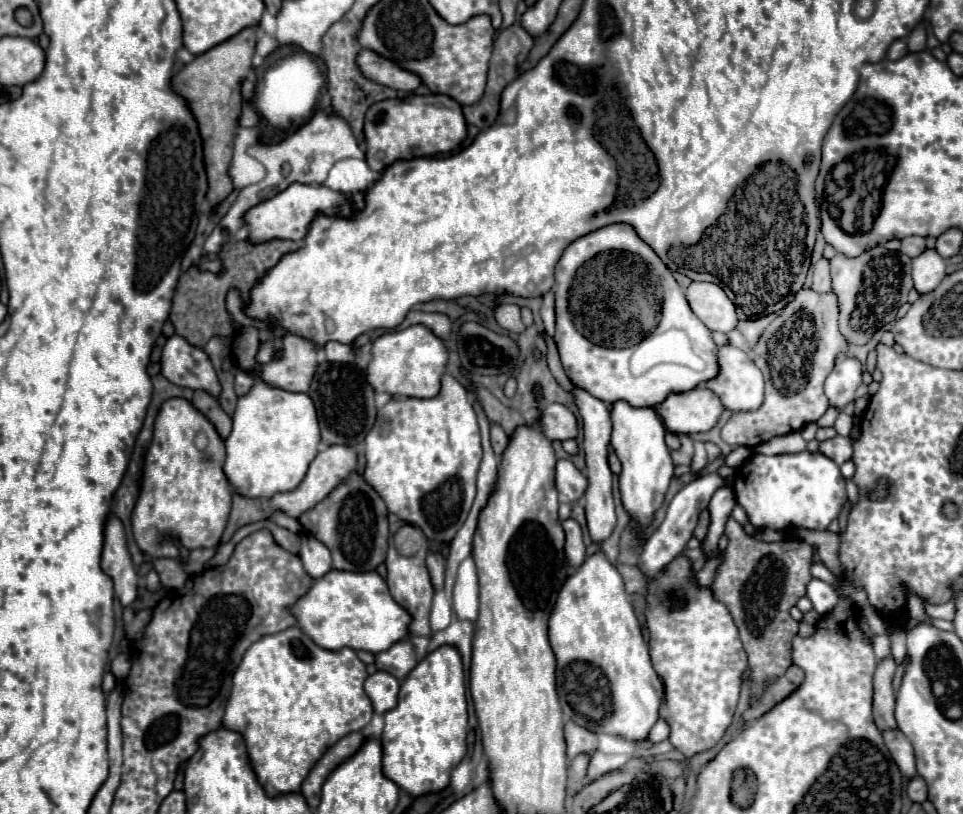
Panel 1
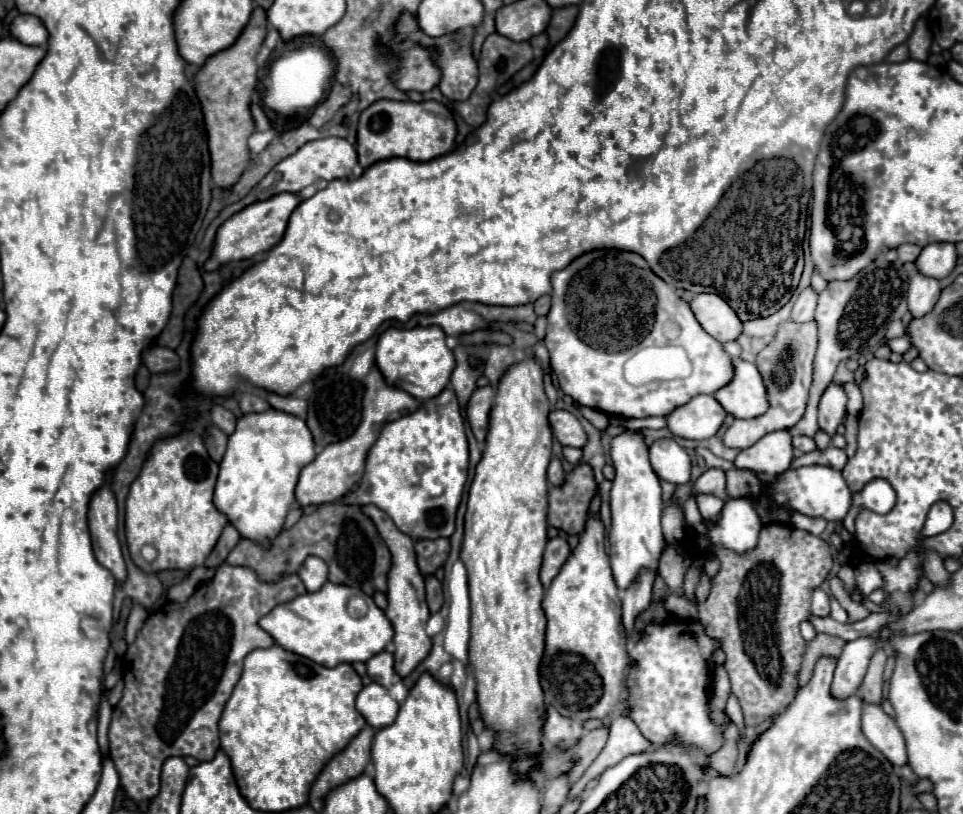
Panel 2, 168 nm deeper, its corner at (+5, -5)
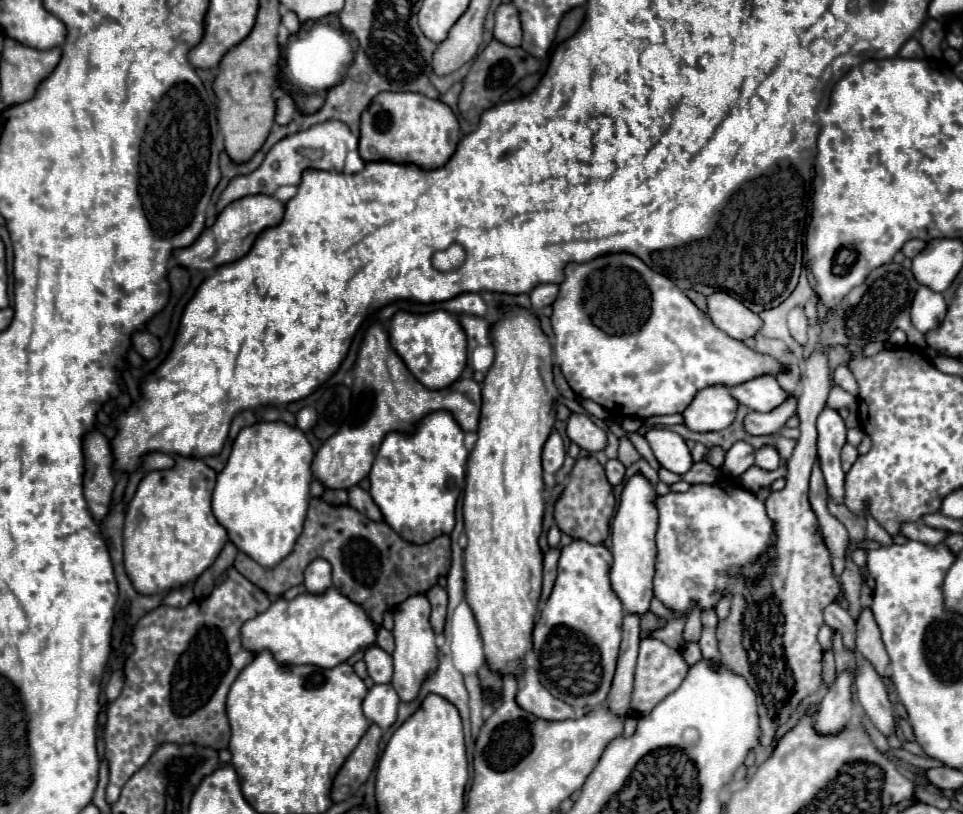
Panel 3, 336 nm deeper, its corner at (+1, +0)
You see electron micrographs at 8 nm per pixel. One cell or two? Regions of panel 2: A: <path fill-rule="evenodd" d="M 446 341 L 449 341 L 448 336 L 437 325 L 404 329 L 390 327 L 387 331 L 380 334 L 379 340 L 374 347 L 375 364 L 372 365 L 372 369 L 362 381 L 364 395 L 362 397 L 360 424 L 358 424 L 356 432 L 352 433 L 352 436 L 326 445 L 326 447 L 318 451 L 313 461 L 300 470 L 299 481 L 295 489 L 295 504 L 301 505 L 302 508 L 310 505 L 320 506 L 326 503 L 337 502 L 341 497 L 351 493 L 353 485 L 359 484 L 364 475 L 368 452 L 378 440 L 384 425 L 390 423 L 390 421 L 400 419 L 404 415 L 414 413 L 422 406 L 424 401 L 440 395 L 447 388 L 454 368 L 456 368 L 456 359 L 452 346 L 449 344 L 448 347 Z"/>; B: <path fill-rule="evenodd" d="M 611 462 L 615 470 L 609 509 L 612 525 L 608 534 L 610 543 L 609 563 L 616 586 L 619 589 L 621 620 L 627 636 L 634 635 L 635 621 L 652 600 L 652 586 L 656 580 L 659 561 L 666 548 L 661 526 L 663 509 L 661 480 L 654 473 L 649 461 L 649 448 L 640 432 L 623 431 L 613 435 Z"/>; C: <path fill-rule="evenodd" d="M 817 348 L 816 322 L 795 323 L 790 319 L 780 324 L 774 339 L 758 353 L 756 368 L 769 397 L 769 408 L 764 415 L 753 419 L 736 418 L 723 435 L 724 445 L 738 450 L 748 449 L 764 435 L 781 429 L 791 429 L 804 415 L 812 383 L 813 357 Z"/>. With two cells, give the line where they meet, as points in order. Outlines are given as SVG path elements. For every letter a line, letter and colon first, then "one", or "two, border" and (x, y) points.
A: two, border (375, 363), (378, 370), (390, 384), (403, 388), (423, 401)
B: two, border (656, 572), (644, 569), (631, 584), (619, 590)
C: one

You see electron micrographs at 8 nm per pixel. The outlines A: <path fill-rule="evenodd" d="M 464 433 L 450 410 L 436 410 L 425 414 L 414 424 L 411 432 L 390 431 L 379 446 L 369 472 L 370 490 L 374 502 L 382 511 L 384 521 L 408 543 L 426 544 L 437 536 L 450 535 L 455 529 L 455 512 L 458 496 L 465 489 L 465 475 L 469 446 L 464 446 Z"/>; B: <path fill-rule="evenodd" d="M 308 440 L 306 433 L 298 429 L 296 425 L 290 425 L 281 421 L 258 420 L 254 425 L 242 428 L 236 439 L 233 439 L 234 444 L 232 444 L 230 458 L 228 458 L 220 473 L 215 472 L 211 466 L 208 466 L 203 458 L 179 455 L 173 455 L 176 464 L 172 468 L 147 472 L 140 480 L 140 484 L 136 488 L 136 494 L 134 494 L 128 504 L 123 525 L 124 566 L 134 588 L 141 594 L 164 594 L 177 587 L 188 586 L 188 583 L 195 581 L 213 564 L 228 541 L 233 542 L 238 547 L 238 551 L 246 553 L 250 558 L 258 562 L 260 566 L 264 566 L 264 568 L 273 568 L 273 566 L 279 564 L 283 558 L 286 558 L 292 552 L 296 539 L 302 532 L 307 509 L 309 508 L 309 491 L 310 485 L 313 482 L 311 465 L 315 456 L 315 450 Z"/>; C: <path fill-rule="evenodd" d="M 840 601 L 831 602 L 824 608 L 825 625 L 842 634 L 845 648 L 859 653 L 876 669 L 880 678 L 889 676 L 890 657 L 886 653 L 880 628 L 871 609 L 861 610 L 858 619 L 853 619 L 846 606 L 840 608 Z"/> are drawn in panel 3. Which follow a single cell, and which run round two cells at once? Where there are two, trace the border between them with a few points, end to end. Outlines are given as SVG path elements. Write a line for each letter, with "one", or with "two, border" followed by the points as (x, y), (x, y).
A: one
B: two, border (218, 473), (210, 498), (211, 509), (215, 519), (227, 531), (229, 540)
C: two, border (855, 619), (855, 635), (855, 650)

